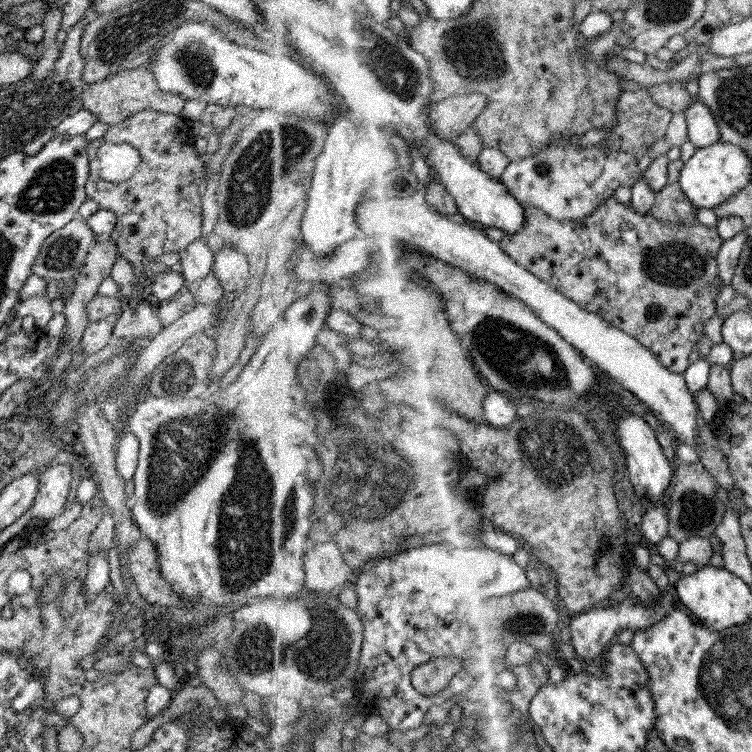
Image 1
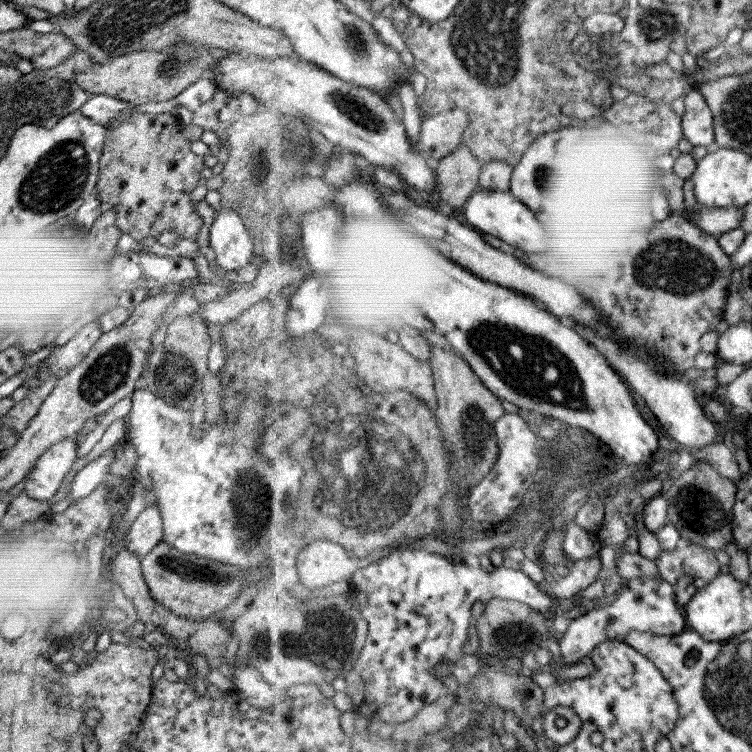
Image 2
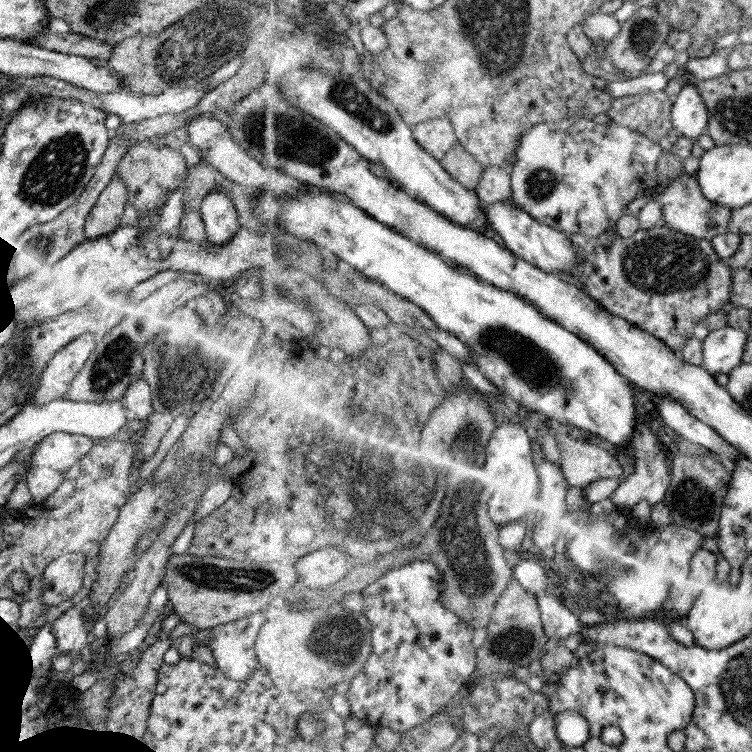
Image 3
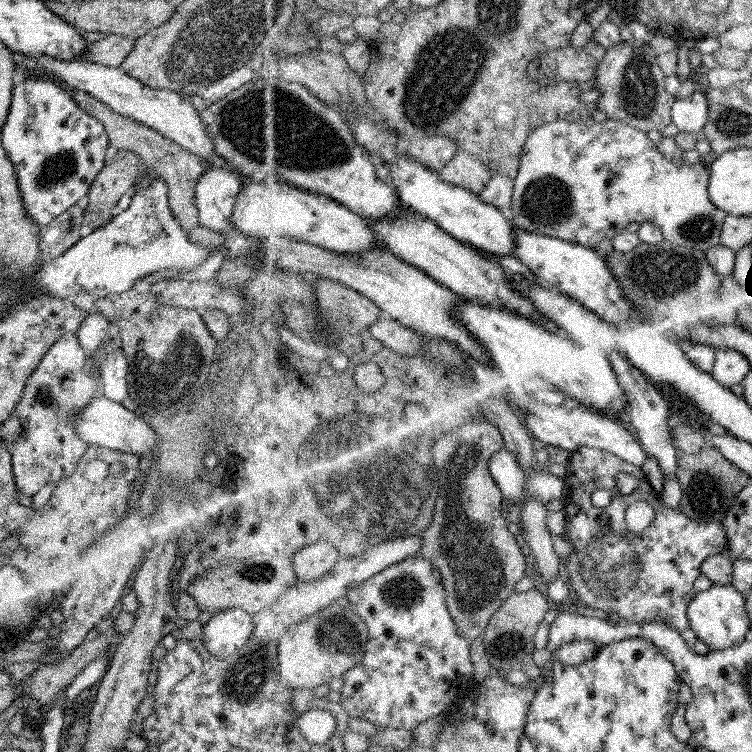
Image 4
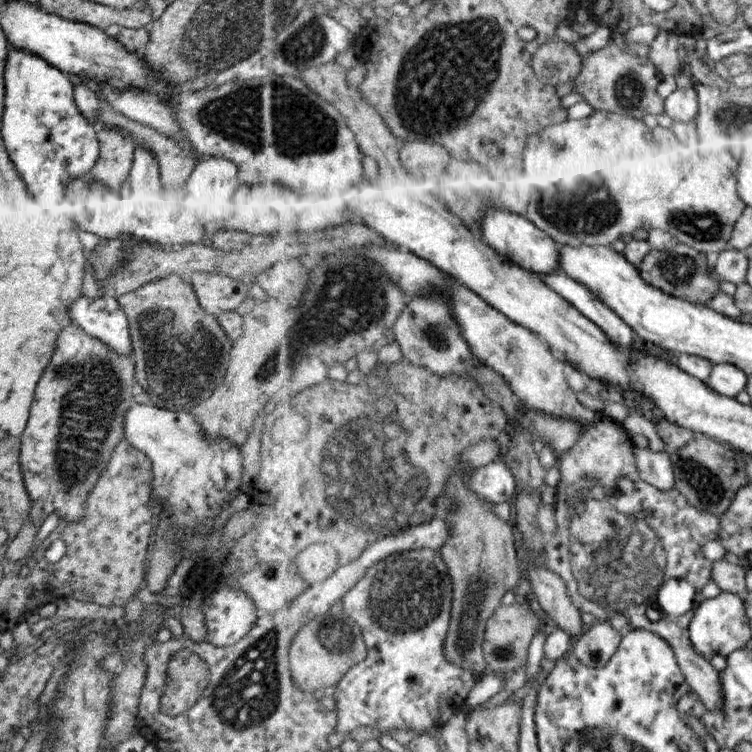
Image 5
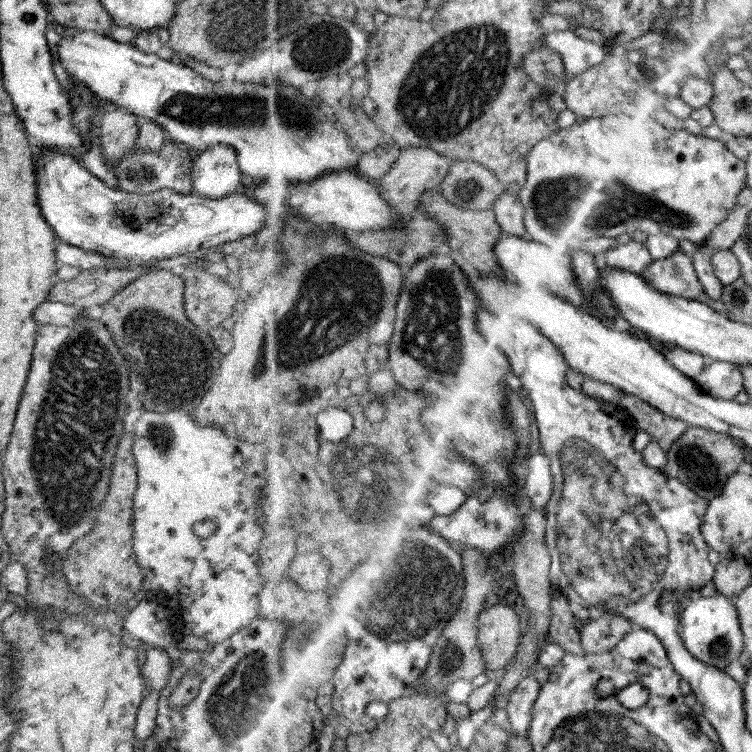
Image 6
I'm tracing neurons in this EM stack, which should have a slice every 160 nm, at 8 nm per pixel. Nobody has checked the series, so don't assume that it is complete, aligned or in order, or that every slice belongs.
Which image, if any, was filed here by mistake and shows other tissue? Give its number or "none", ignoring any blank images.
none

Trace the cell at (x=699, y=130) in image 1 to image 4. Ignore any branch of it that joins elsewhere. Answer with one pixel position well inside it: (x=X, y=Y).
(x=691, y=114)

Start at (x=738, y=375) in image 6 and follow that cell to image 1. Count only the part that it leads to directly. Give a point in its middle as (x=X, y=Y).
(x=745, y=332)

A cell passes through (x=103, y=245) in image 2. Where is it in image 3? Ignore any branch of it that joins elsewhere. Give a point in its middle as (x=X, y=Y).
(x=104, y=217)

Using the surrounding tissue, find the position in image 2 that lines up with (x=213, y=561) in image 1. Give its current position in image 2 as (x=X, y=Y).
(x=212, y=554)

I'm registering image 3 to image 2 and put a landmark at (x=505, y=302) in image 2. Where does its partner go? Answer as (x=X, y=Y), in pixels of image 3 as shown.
(x=499, y=299)

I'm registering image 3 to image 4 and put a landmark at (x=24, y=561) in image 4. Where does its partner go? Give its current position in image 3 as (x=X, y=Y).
(x=36, y=561)

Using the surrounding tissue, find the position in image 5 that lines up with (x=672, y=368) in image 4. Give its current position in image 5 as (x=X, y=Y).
(x=674, y=369)

